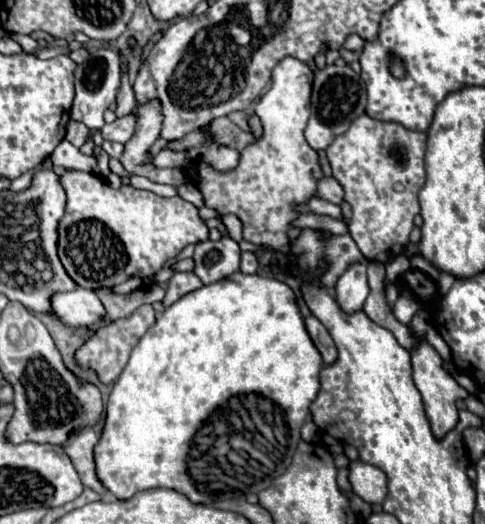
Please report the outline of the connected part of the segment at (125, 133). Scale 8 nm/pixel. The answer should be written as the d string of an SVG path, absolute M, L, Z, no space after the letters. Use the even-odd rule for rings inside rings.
M134 113L130 115L124 115L124 117L118 117L114 123L108 123L100 129L102 137L108 139L108 141L118 141L118 143L124 143L132 137L134 133L134 127L136 127L136 117Z

